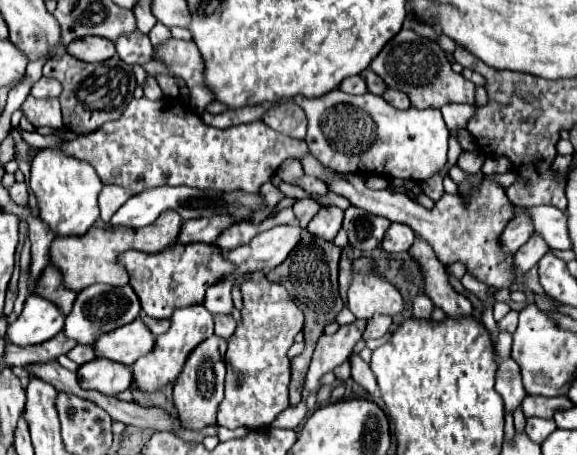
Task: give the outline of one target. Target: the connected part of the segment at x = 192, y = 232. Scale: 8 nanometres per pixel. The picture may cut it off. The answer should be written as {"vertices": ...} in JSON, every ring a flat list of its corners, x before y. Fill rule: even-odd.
{"vertices":[[229,216,185,220,175,244,193,244,193,242,211,244,221,234,221,230,227,228,229,224,233,224,233,220]]}

